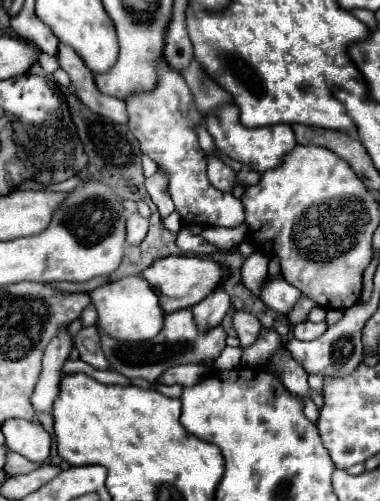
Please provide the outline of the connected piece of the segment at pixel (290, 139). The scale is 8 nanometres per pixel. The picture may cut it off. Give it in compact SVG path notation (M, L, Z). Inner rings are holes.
M222 104L214 108L206 116L206 130L214 138L214 144L218 146L220 152L224 152L228 158L238 160L246 166L250 166L256 172L266 172L270 168L276 168L284 154L288 154L296 146L294 132L288 124L278 124L278 126L264 126L264 128L244 128L238 122L238 108L234 104Z

